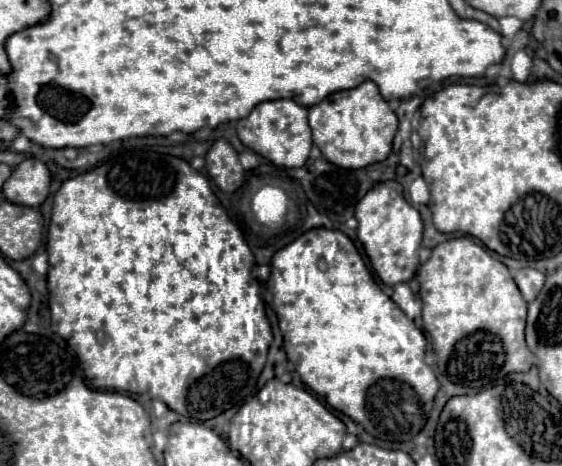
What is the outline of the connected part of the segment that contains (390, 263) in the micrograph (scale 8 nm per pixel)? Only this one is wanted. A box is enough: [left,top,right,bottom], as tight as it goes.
[355,180,423,286]

